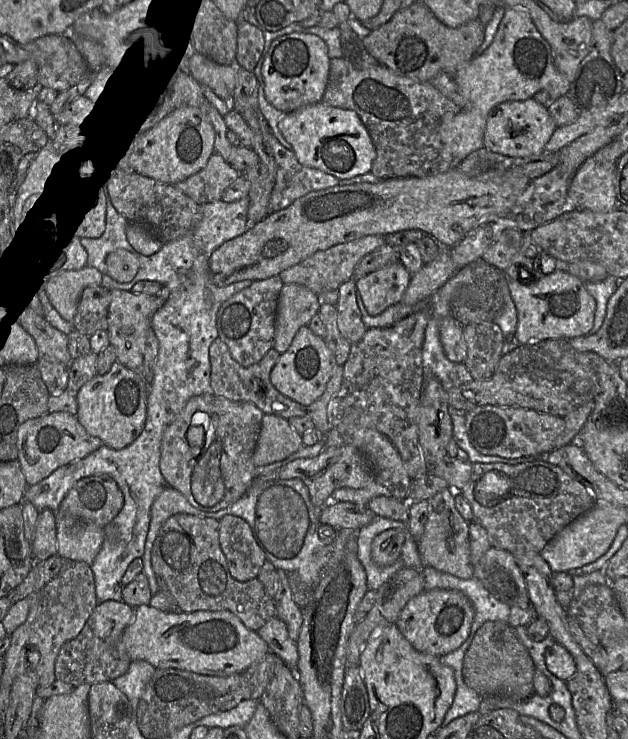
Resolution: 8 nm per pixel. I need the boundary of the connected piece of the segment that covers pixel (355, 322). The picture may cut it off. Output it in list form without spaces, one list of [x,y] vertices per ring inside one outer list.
[[[351,278],[338,288],[337,323],[341,335],[350,343],[359,342],[367,331],[356,301],[356,279]]]

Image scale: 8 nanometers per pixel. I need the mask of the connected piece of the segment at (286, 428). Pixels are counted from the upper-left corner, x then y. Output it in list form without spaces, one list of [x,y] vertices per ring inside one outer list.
[[[264,414],[256,448],[252,457],[255,466],[282,461],[304,446],[301,435],[279,416]]]

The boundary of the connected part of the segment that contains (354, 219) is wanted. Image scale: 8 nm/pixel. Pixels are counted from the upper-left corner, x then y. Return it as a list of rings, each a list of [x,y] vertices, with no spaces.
[[[453,167],[446,172],[424,178],[392,178],[378,183],[336,185],[312,191],[293,201],[288,207],[269,213],[247,230],[222,243],[210,255],[209,270],[217,286],[242,280],[263,280],[306,259],[313,253],[367,235],[418,229],[431,235],[443,248],[452,248],[481,220],[490,215],[507,215],[531,180],[523,173],[507,171],[489,180],[469,177]]]

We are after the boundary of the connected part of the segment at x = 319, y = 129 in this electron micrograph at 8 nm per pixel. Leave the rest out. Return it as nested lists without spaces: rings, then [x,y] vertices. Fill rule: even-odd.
[[[320,101],[285,113],[278,125],[302,165],[319,169],[340,180],[368,173],[376,158],[372,138],[353,110],[333,107]]]

